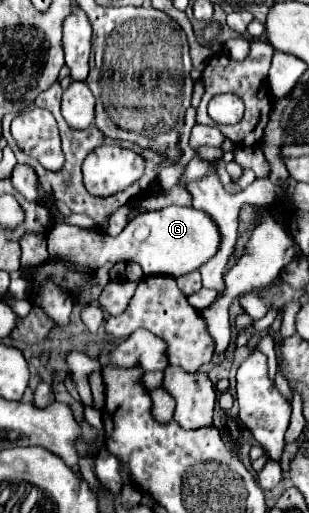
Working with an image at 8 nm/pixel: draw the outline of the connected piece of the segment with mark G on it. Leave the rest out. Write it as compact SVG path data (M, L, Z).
M165 207L159 211L147 211L133 217L117 237L111 237L97 229L81 229L69 223L57 223L49 237L47 249L49 259L65 261L69 267L81 273L97 273L107 263L137 263L145 277L167 275L181 277L199 269L211 257L215 257L221 245L221 233L217 223L195 207Z

